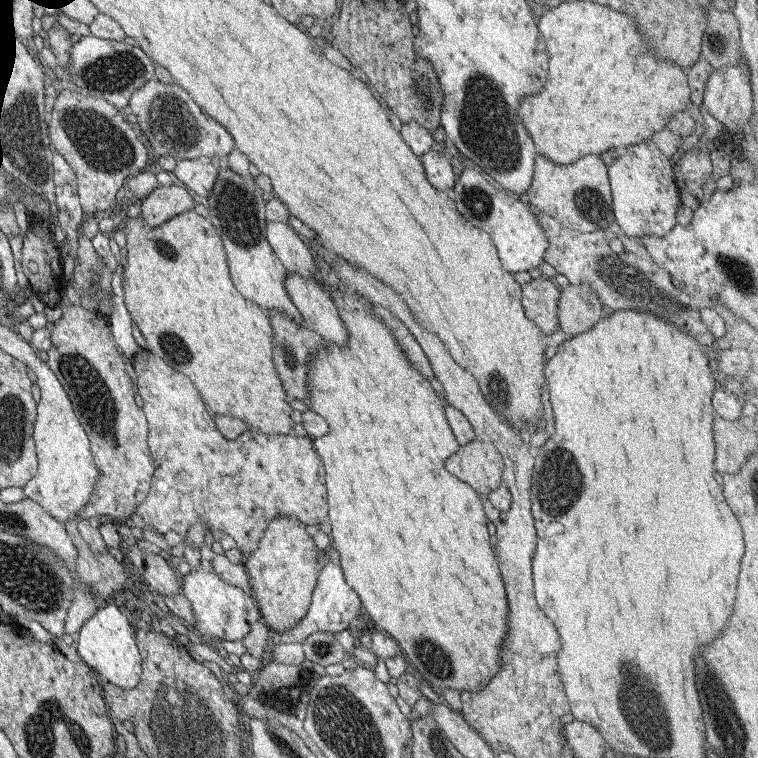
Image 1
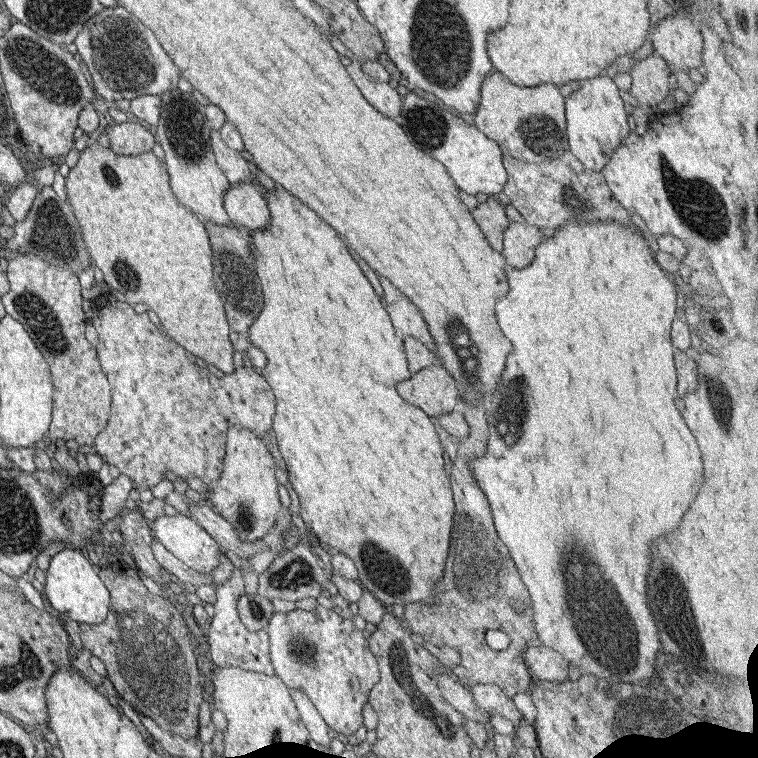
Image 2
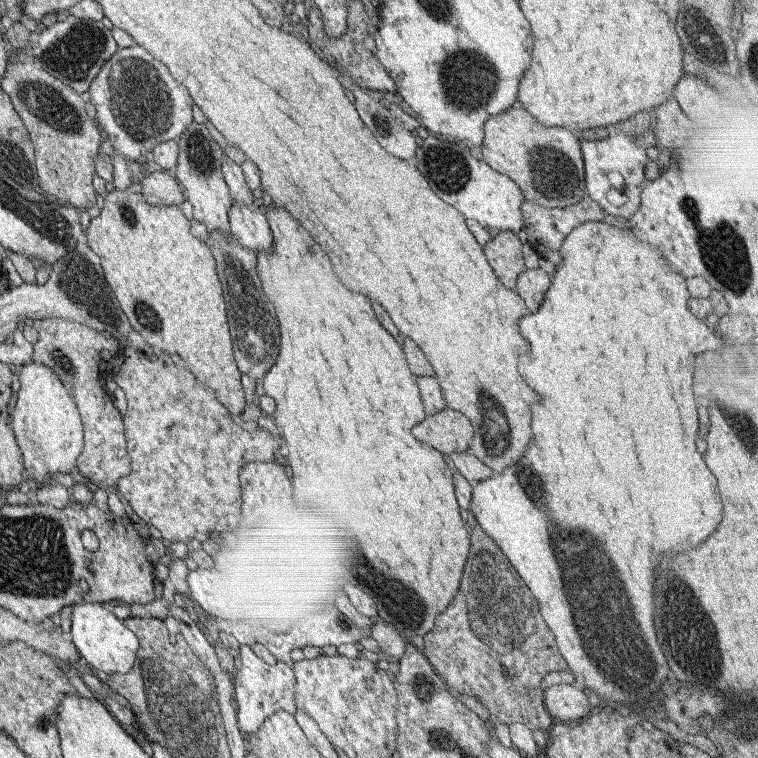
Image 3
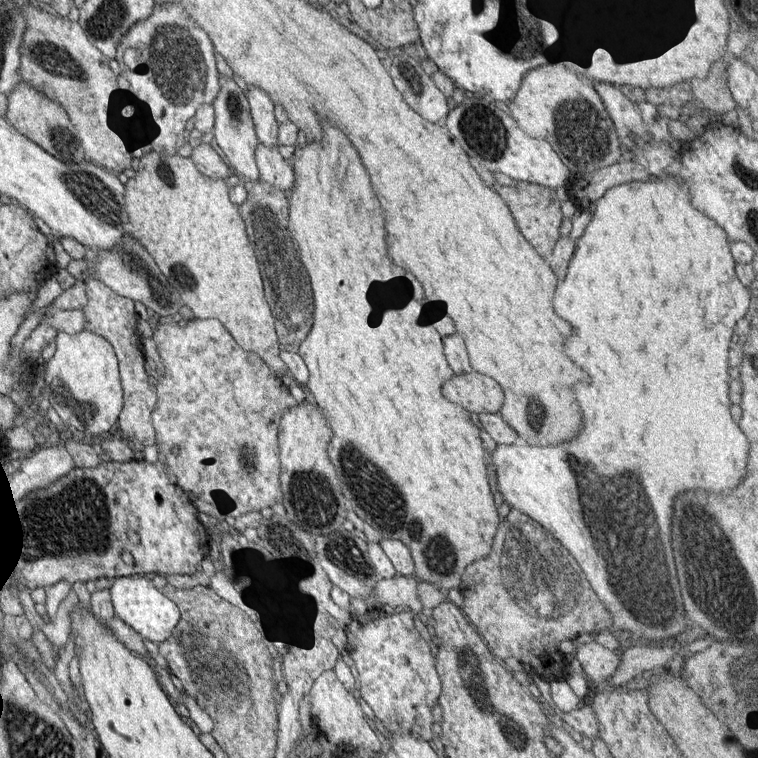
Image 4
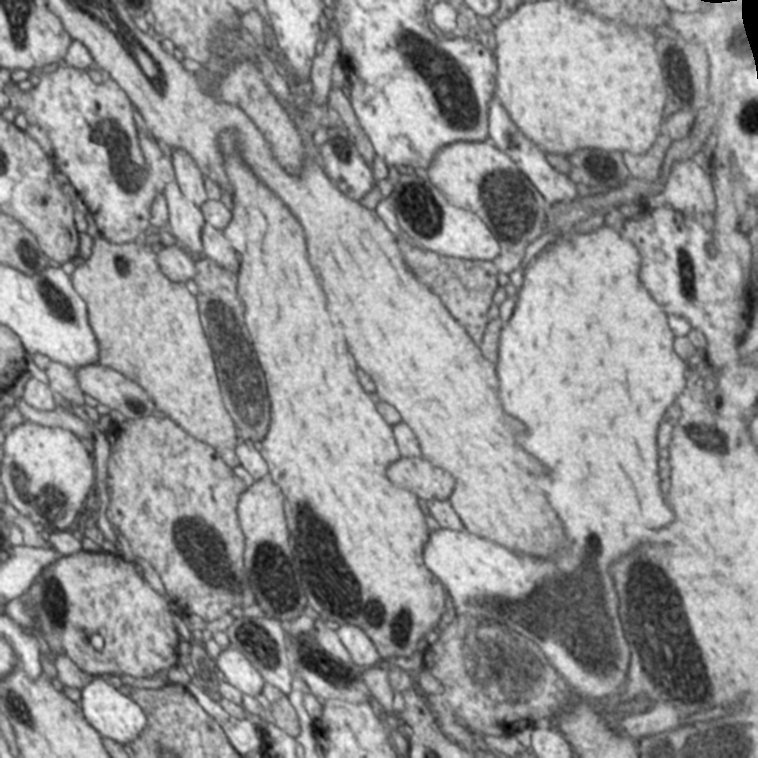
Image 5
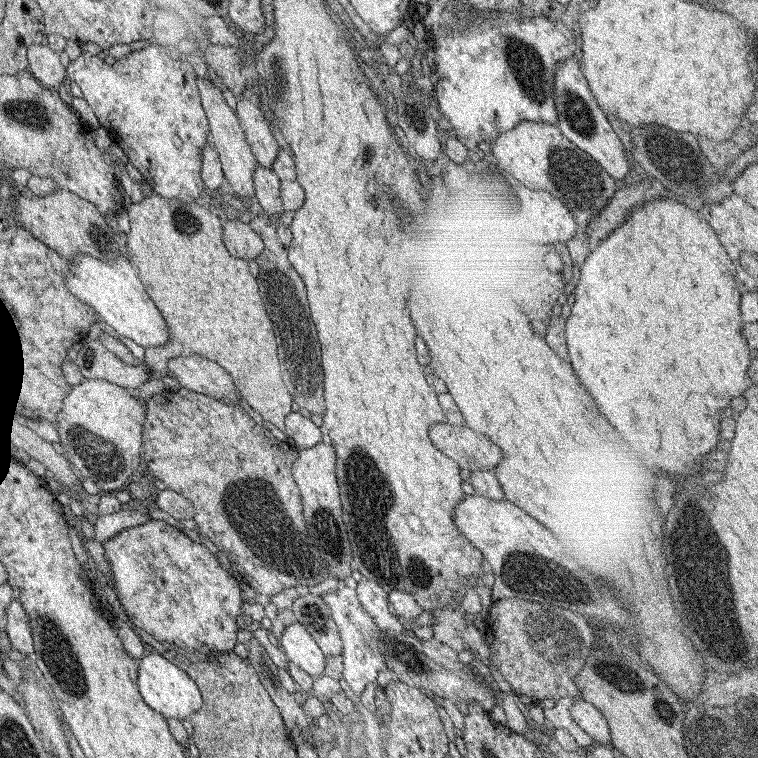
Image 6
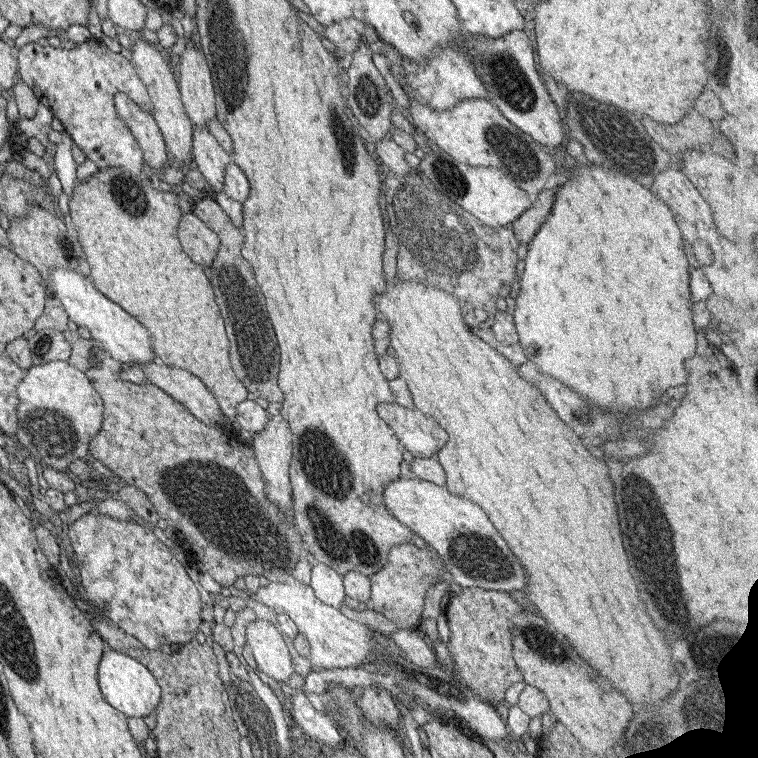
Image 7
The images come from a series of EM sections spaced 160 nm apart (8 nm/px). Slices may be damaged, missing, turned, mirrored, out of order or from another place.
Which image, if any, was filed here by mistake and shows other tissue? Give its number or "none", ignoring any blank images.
none

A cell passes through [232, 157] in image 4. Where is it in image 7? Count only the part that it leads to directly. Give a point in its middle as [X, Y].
[153, 67]

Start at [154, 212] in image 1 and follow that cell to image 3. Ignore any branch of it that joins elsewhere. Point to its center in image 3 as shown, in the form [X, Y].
[160, 189]

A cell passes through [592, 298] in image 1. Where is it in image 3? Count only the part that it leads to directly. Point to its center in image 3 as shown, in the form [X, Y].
[532, 286]

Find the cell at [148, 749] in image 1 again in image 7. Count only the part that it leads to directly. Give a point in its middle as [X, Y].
[198, 745]

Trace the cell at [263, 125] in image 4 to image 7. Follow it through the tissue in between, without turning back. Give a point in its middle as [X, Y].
[196, 81]

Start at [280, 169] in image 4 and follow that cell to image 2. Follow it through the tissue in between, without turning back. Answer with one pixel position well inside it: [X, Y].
[247, 208]

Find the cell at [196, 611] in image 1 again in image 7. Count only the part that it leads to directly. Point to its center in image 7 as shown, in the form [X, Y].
[272, 655]

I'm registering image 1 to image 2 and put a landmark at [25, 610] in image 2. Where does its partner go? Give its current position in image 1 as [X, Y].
[69, 677]

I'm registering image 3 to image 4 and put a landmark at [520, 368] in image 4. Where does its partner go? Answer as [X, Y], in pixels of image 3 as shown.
[487, 407]

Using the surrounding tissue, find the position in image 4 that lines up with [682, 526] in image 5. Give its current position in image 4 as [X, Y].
[747, 456]

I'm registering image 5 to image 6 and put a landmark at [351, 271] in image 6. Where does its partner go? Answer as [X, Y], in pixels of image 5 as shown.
[300, 304]

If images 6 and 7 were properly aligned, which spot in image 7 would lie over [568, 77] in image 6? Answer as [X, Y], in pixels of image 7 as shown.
[511, 59]

